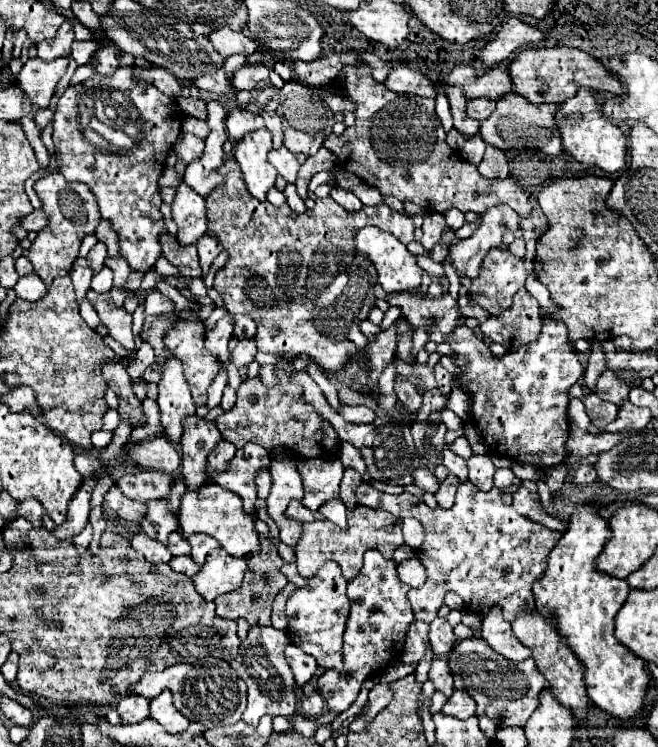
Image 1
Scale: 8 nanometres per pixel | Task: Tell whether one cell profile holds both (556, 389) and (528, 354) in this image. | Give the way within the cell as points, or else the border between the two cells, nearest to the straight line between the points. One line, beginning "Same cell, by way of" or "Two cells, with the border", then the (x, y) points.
Same cell, by way of (552, 377)

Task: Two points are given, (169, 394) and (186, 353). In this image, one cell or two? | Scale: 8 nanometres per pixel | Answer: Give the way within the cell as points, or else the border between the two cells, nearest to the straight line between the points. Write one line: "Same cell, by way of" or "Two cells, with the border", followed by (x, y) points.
Two cells, with the border (165, 349), (170, 350), (180, 360), (186, 382), (189, 384), (192, 398), (197, 407)

